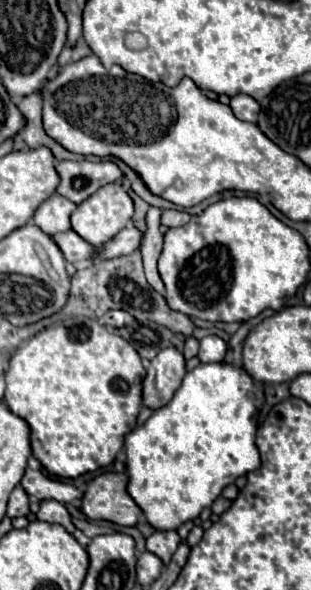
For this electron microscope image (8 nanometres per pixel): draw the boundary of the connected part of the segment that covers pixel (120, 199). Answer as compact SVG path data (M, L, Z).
M109 183L109 185L101 187L95 195L91 195L89 199L85 199L83 203L77 205L75 213L71 215L71 227L85 241L99 247L99 245L105 245L107 241L111 241L129 223L131 217L133 217L133 199L119 183Z

